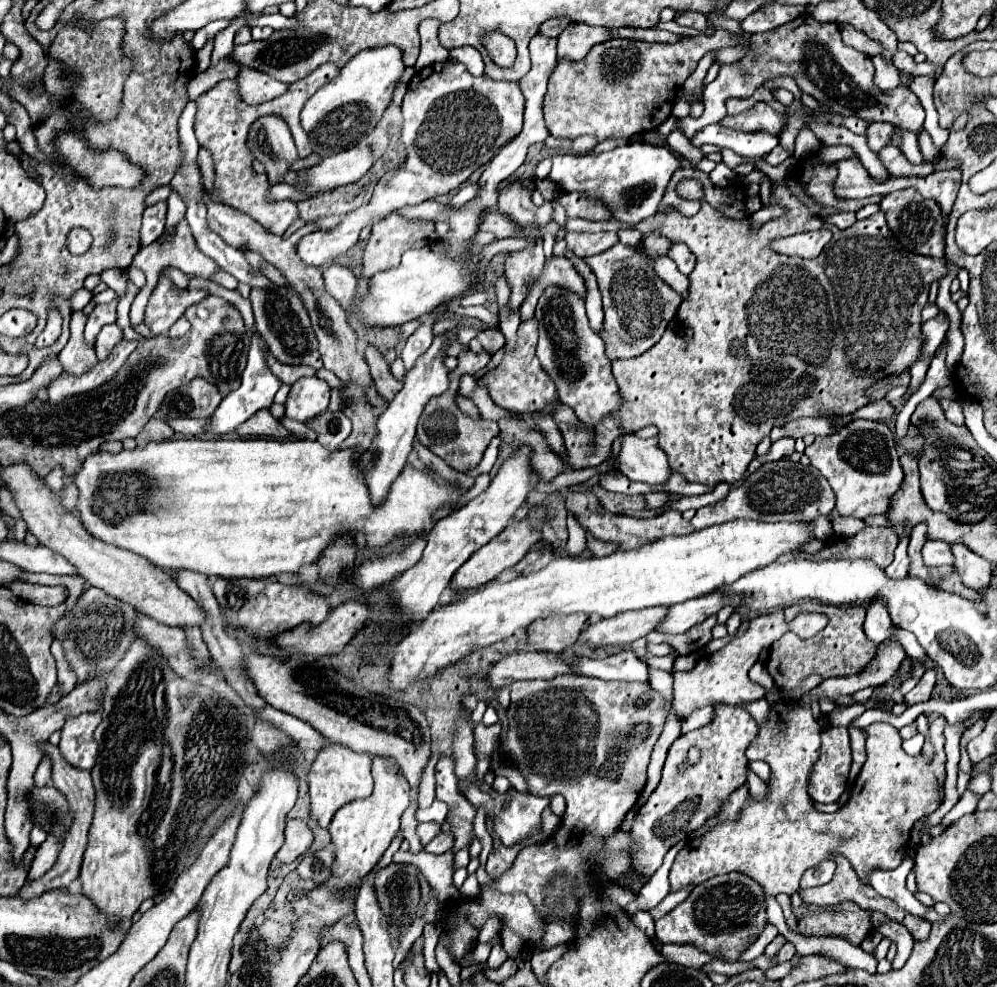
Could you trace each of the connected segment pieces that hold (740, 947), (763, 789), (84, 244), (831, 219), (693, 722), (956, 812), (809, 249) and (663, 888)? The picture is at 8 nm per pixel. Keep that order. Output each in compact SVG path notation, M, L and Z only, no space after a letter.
M727 873L697 885L683 903L655 923L655 937L661 943L695 943L695 947L707 951L707 955L719 955L725 961L739 961L765 927L767 905L763 887L743 873Z
M753 771L747 773L747 781L749 781L749 789L751 789L751 797L753 799L765 799L767 797L769 787Z
M73 229L71 233L69 233L69 237L67 237L67 249L73 253L73 255L81 255L81 253L85 253L87 249L89 249L89 245L91 245L91 235L85 231L85 229Z
M835 213L835 215L825 217L823 221L829 223L829 225L835 225L839 229L847 229L847 227L851 227L855 223L855 213Z
M711 707L711 711L695 711L695 713L691 713L691 717L687 717L687 719L683 721L681 731L683 731L683 733L689 733L689 731L693 731L693 729L699 729L699 727L709 725L713 719L715 719L715 709L713 709L713 707Z
M965 791L965 795L959 799L959 803L943 817L941 825L947 827L947 825L951 825L953 821L957 821L959 817L963 817L963 815L967 815L967 813L973 813L975 807L977 807L977 803L979 803L979 795L973 793L973 791Z
M820 229L812 232L801 233L797 237L787 237L787 239L779 239L775 241L771 247L779 253L787 253L787 255L797 255L797 257L817 257L823 247L829 244L832 238L831 231Z
M684 839L674 845L667 855L665 855L665 861L663 865L655 871L655 875L649 879L649 883L639 891L639 901L631 903L625 907L625 911L629 915L635 915L637 911L649 911L651 907L655 907L661 899L665 899L665 895L669 893L669 869L671 869L672 862L675 860L679 851L685 847L687 840Z

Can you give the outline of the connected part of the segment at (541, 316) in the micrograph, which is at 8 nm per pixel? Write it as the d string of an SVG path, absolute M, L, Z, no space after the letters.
M549 287L537 303L535 319L539 323L537 357L541 367L553 379L559 399L569 405L583 423L589 425L615 411L621 405L621 395L611 375L611 361L605 355L605 343L587 323L583 299L565 289Z

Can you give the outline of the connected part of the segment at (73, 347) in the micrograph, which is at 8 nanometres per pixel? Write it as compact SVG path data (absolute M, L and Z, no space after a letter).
M73 311L71 317L71 337L63 351L57 355L61 367L69 375L83 375L97 363L97 355L83 341L83 327L87 323L85 311Z

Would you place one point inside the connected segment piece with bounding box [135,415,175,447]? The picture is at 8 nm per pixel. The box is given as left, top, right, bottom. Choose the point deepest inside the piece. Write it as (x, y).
(155, 430)

